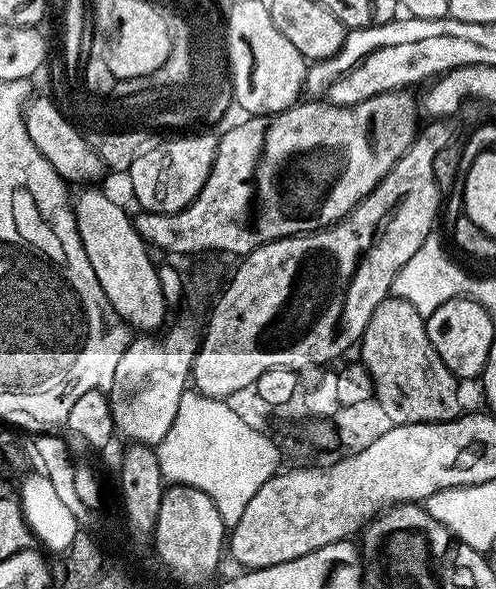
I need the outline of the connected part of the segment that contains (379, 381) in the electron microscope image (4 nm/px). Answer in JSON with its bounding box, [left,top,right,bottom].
[360,297,460,425]

